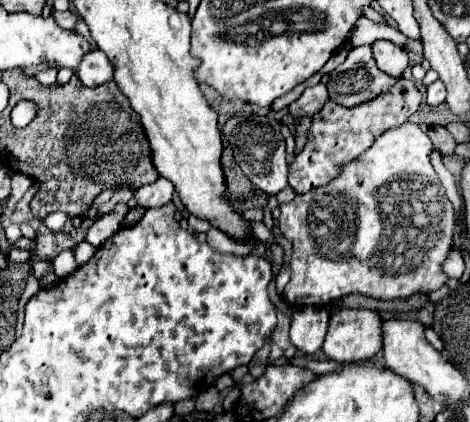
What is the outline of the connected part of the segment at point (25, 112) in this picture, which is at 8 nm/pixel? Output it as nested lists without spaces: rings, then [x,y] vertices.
[[[18,103],[12,109],[12,117],[18,117],[18,125],[28,125],[32,117],[36,117],[36,105],[34,103]]]

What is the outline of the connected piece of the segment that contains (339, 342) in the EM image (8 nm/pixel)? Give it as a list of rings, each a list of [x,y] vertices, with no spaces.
[[[340,309],[330,317],[322,351],[342,363],[366,363],[382,351],[382,317],[370,309]]]

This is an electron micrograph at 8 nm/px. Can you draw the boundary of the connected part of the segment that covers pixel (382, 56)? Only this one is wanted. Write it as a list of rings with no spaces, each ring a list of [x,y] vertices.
[[[374,41],[372,43],[372,57],[376,65],[388,75],[402,75],[408,65],[408,55],[404,49],[396,47],[392,41]]]

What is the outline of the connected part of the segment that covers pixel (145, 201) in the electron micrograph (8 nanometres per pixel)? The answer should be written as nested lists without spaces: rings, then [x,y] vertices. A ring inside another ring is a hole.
[[[160,177],[158,181],[150,183],[150,185],[144,185],[144,187],[138,187],[136,193],[134,193],[134,199],[140,207],[148,209],[148,207],[160,207],[160,205],[166,205],[172,201],[172,195],[174,195],[174,187],[168,179]]]

